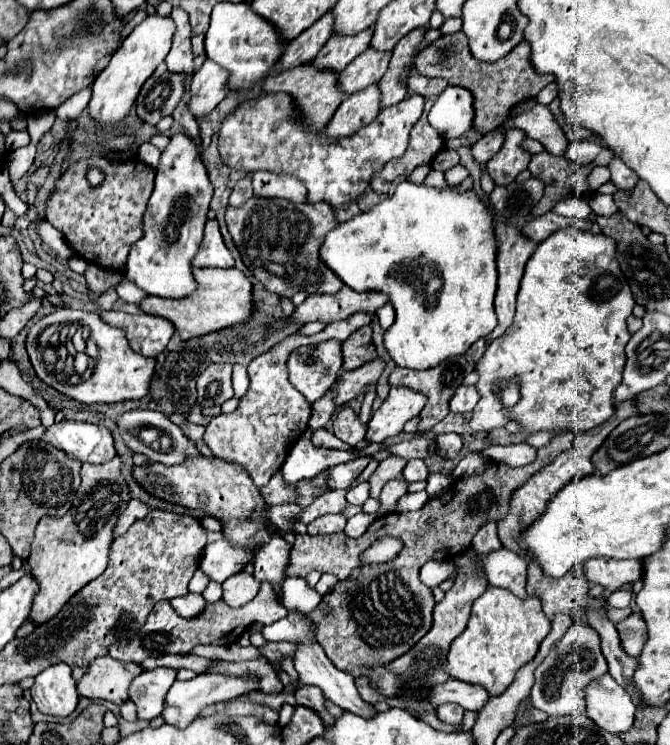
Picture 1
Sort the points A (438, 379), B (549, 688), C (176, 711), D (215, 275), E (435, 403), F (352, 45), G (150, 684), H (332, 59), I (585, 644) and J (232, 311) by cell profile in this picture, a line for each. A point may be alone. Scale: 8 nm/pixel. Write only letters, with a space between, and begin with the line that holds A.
A E
B I
C
D J
F H
G

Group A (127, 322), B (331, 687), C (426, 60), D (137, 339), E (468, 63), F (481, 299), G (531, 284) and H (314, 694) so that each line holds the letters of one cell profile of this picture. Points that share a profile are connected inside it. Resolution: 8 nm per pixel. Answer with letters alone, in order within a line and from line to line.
A D
B
C E
F
G
H

